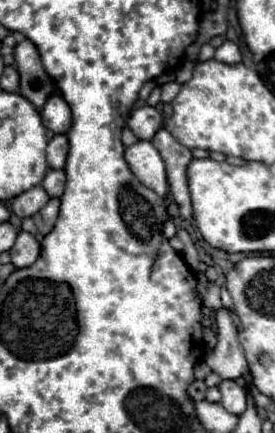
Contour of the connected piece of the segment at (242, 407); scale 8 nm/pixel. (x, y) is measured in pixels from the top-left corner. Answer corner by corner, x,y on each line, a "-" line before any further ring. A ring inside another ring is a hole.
222,381
218,385
222,393
220,405
232,415
242,415
246,411
246,391
236,381

